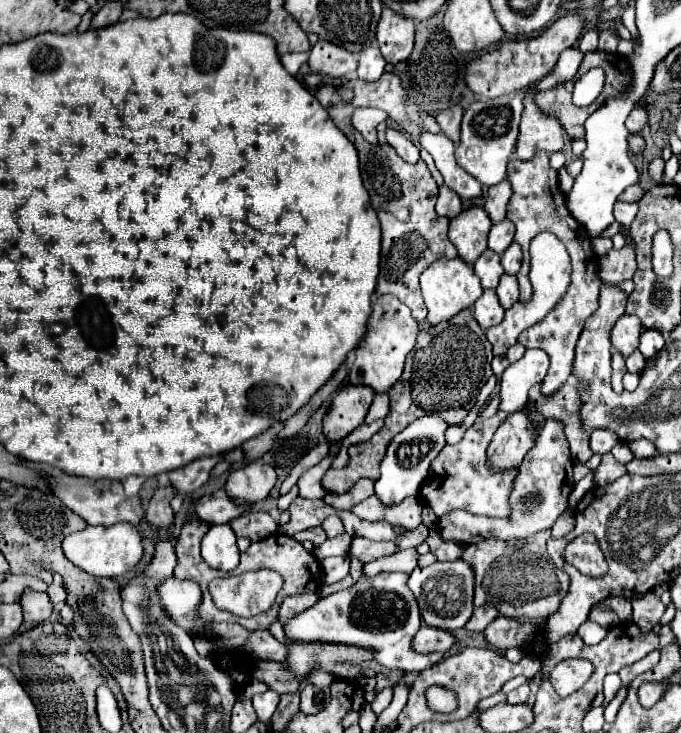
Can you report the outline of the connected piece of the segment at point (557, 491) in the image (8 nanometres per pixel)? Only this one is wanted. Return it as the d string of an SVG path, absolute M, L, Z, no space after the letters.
M551 419L545 421L533 449L525 455L519 467L515 489L511 493L513 513L505 519L493 519L493 517L479 517L463 509L457 509L439 517L439 531L445 541L455 541L461 545L477 543L479 539L487 539L487 537L501 537L501 539L529 537L549 529L555 523L555 519L567 507L567 493L571 491L571 487L573 487L573 457L569 453L569 443L565 439L563 425Z

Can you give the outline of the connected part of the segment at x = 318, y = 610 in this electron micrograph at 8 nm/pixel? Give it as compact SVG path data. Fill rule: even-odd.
M379 573L375 577L361 577L353 587L321 597L305 613L291 617L283 623L283 631L289 639L371 647L375 649L375 661L387 669L423 671L439 663L443 653L421 655L411 649L411 637L419 631L421 613L413 593L405 585L407 577L407 573Z

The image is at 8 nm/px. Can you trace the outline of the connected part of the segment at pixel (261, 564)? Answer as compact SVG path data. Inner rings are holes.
M273 535L269 539L257 541L253 543L245 553L243 553L243 571L255 571L255 569L271 569L275 573L279 573L283 577L283 589L279 591L279 603L283 601L283 597L287 595L295 595L295 593L303 593L307 589L307 585L313 581L313 569L319 569L319 563L315 565L315 559L309 551L303 549L303 545L299 541L295 541L289 535Z

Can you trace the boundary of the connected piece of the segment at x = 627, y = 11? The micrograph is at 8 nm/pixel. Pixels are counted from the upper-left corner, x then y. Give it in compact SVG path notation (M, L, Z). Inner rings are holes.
M629 5L629 7L625 7L623 9L623 15L621 15L621 19L623 19L623 25L631 31L631 37L633 37L633 41L637 41L637 27L635 27L635 7L633 5Z

